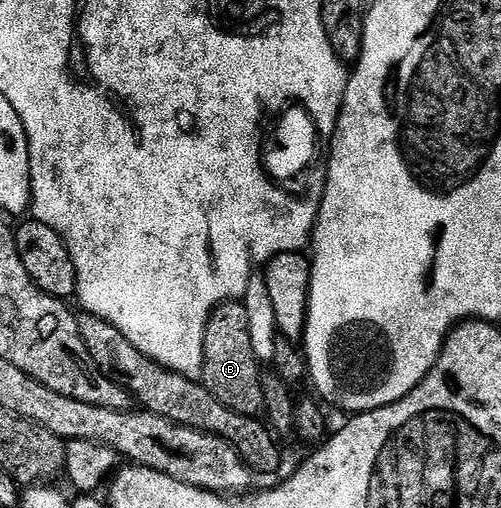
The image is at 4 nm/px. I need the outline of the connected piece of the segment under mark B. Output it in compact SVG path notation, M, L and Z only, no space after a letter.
M235 300L221 304L209 315L205 327L200 383L204 384L212 396L219 398L223 406L244 416L257 418L265 410L262 373L255 351L251 348L250 329L247 326L247 313L243 304Z

